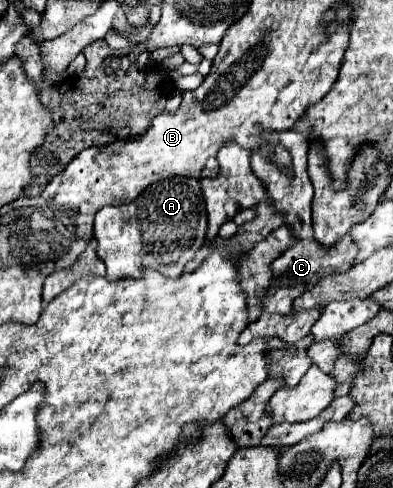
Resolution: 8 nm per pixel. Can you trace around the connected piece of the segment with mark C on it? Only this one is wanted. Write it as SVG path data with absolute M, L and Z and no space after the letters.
M346 235L338 245L334 245L334 249L322 249L316 241L296 241L288 251L284 251L270 265L272 281L262 295L264 311L266 313L278 313L278 315L290 313L294 299L300 297L306 289L312 289L322 277L332 275L334 271L346 271L348 265L352 265L352 257L356 251L358 249L354 249L350 235Z

